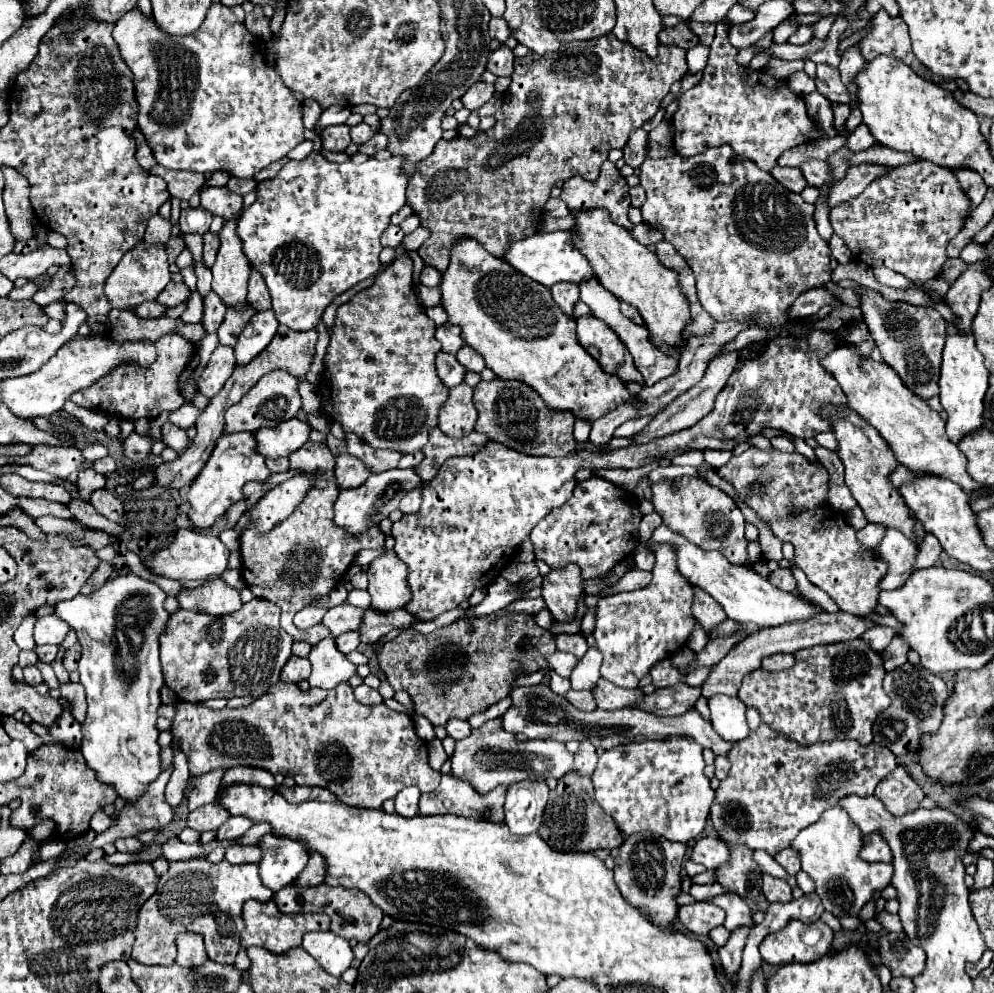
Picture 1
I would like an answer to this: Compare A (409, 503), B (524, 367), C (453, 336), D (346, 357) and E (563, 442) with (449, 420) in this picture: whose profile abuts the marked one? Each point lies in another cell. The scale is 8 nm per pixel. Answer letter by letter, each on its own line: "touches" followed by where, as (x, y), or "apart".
A: apart
B: apart
C: apart
D: touches (441, 406)
E: touches (474, 408)

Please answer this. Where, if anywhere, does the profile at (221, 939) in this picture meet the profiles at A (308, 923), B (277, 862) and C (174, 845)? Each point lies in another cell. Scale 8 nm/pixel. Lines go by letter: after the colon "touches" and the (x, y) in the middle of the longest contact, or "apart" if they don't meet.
A: touches (243, 918)
B: touches (262, 881)
C: touches (187, 860)

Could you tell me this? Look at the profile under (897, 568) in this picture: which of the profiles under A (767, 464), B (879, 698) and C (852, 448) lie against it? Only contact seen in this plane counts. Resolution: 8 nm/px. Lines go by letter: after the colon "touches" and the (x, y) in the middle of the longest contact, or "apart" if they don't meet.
A: touches (886, 568)
B: apart
C: touches (902, 533)

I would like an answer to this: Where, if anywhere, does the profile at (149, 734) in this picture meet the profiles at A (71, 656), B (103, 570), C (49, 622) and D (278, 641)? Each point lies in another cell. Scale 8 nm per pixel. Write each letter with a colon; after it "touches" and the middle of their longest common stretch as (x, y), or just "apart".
A: touches (80, 654)
B: touches (97, 588)
C: touches (61, 620)
D: touches (159, 650)

